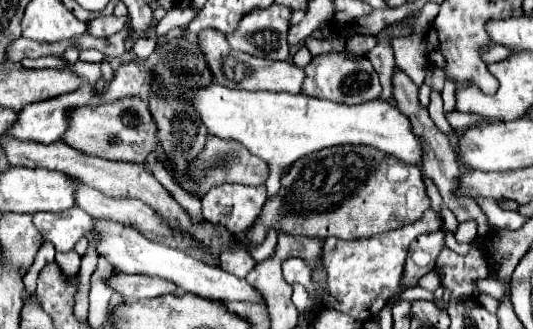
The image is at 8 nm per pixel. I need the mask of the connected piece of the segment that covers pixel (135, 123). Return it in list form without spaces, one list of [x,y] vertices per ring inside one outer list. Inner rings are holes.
[[[121,99],[121,103],[99,103],[95,107],[71,107],[67,115],[69,127],[61,135],[61,141],[77,151],[83,151],[85,155],[95,155],[113,161],[143,163],[151,151],[159,149],[153,119],[143,99]]]

